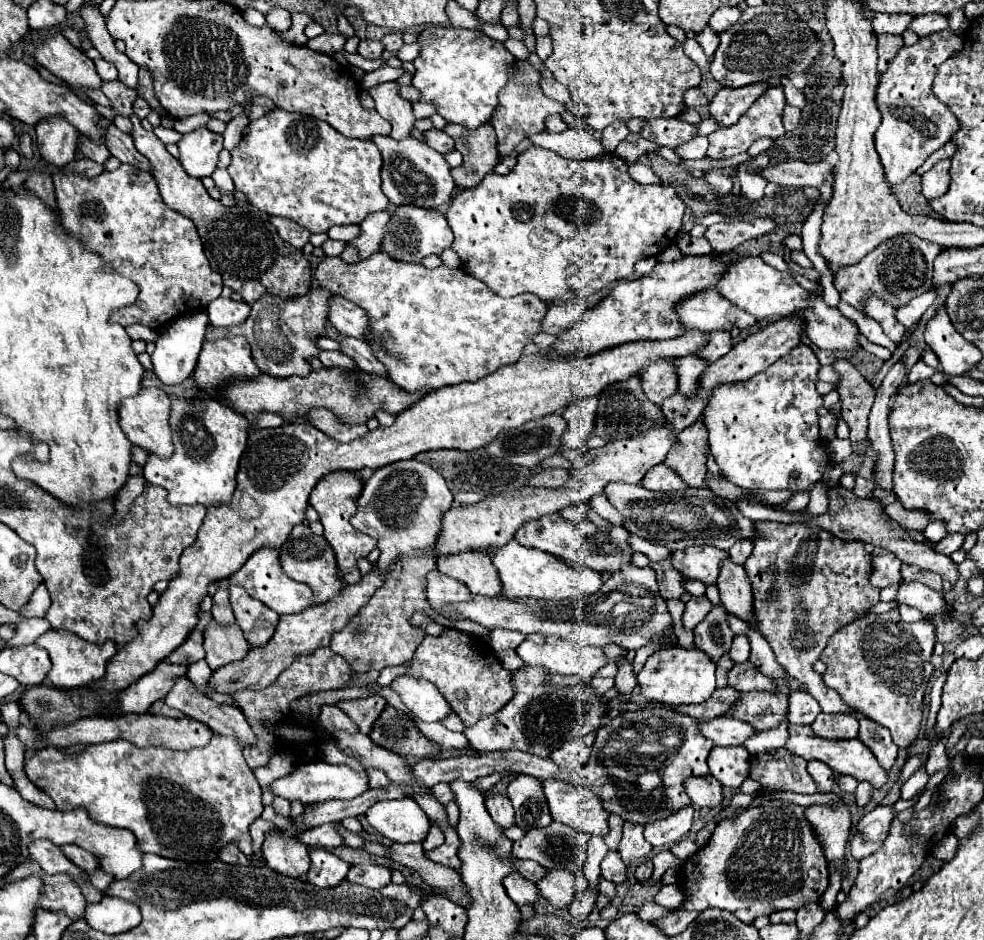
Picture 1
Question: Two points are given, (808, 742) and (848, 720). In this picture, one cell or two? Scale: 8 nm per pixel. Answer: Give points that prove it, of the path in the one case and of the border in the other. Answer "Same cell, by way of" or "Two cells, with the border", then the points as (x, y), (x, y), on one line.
Two cells, with the border (811, 725), (813, 732), (818, 737), (822, 736), (823, 738), (830, 738), (835, 740), (858, 737)

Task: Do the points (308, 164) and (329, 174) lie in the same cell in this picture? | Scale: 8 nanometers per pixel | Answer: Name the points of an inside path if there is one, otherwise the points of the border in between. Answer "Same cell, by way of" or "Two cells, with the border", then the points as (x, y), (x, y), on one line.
Same cell, by way of (317, 175)

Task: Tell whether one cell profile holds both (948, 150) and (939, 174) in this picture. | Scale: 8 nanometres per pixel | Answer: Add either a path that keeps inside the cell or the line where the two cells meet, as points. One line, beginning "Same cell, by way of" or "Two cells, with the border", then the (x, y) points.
Two cells, with the border (922, 177), (923, 174), (931, 170), (931, 168), (933, 168), (933, 166), (935, 166), (937, 162), (940, 162), (944, 159), (950, 159)

